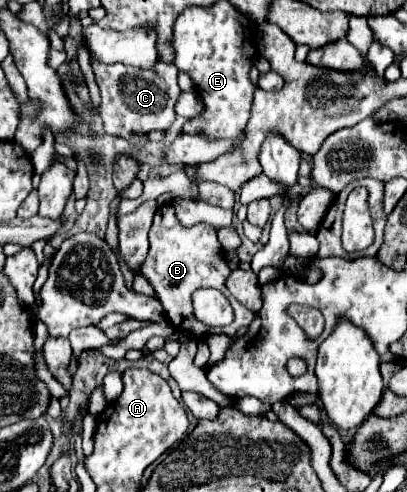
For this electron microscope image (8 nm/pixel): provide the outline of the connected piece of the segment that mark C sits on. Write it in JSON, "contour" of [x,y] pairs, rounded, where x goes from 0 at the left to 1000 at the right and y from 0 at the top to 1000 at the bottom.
{"contour":[[[229,124],[229,144],[238,173],[248,181],[248,238],[253,238],[253,258],[263,270],[302,278],[327,295],[327,307],[337,299],[366,291],[366,270],[381,262],[415,262],[430,246],[430,209],[445,193],[445,181],[435,173],[435,136],[430,132],[405,132],[396,124],[381,128],[376,140],[332,140],[332,136],[307,136],[307,132],[243,132]]]}

